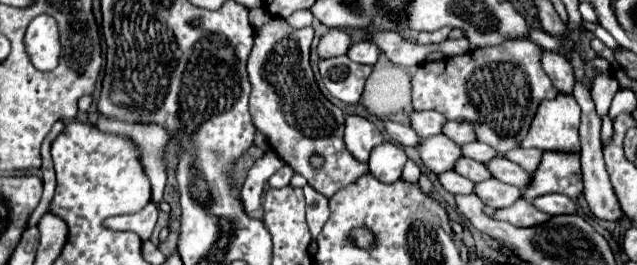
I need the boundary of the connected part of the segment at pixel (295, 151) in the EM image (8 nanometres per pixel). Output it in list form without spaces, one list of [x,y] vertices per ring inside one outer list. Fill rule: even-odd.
[[[272,19],[264,27],[260,27],[254,35],[254,47],[248,57],[248,75],[252,83],[252,93],[250,93],[250,115],[254,127],[268,139],[268,145],[272,151],[288,163],[296,173],[304,175],[308,179],[308,185],[320,191],[326,197],[332,197],[336,191],[346,187],[348,183],[354,183],[360,179],[360,175],[368,173],[368,165],[356,161],[346,145],[344,145],[344,113],[332,105],[318,89],[314,81],[314,73],[310,69],[310,45],[314,39],[314,29],[304,27],[304,29],[292,29],[284,19]],[[312,153],[324,155],[324,167],[322,169],[310,169],[308,157]]]

